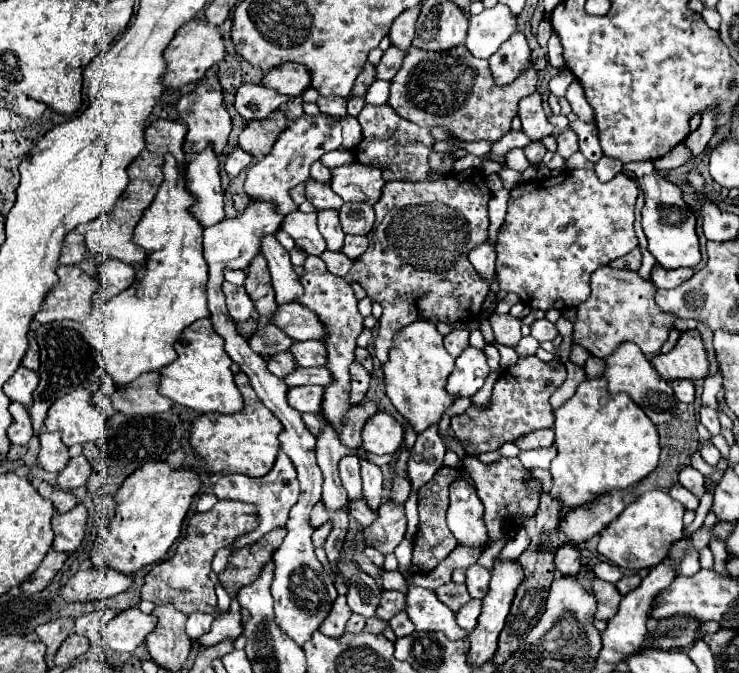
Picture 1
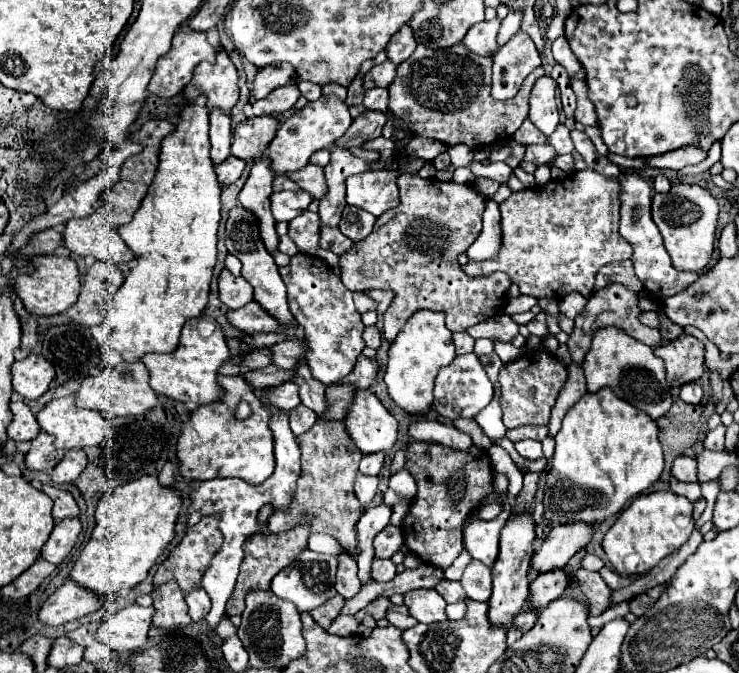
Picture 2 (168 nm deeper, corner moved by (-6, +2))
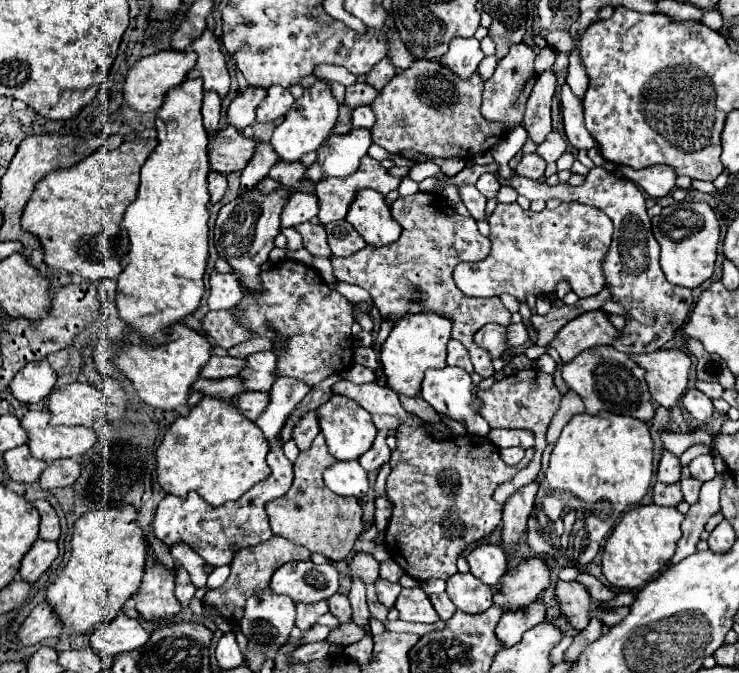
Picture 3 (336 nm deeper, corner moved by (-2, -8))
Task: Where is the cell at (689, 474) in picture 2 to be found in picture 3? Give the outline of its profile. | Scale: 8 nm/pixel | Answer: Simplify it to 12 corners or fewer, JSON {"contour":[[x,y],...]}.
{"contour":[[671,452],[659,460],[657,480],[675,484],[681,480],[681,462]]}

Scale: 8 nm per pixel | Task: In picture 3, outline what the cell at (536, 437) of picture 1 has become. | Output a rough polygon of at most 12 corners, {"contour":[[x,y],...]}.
{"contour":[[491,430],[487,440],[497,448],[531,448],[533,432]]}

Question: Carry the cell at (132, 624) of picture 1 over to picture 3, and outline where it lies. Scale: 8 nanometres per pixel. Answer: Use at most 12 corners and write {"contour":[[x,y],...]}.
{"contour":[[119,614],[91,634],[91,648],[117,656],[141,648],[149,632]]}

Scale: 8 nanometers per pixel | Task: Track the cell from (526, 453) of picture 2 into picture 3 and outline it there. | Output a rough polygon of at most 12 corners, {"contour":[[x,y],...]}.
{"contour":[[505,448],[501,458],[505,464],[515,466],[523,460],[523,448]]}

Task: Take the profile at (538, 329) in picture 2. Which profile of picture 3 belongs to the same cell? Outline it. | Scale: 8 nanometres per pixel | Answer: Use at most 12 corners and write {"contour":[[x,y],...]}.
{"contour":[[523,324],[507,326],[507,344],[523,346],[529,334]]}

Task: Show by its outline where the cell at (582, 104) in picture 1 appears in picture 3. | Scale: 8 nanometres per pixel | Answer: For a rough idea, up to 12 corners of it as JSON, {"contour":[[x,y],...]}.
{"contour":[[561,86],[563,126],[577,150],[597,146],[585,128],[581,98]]}

